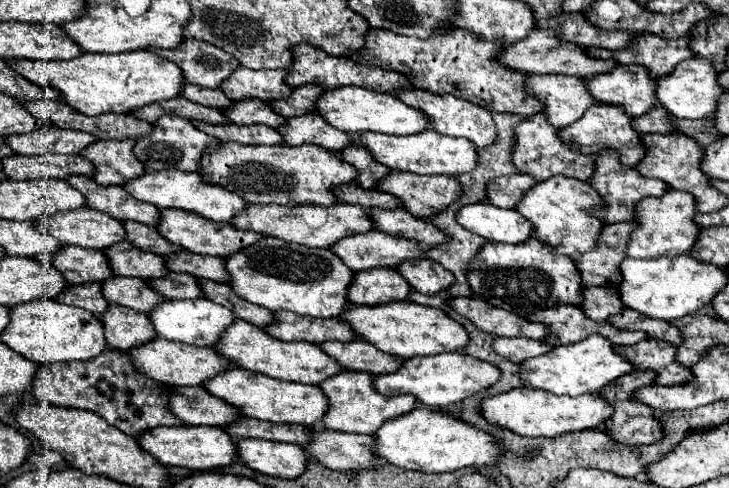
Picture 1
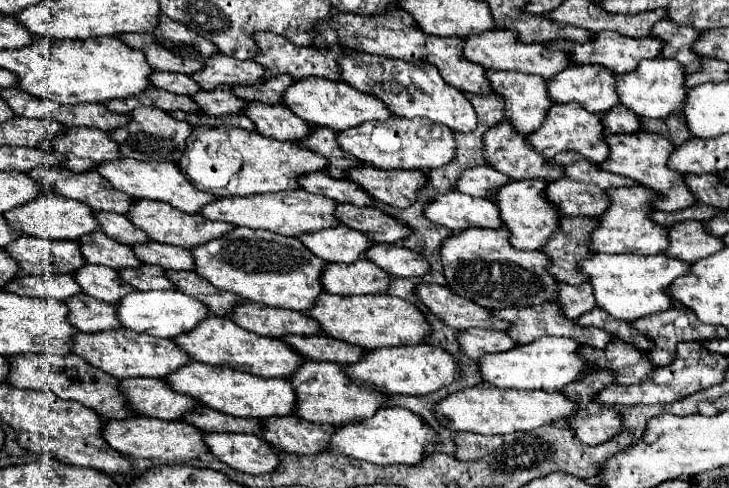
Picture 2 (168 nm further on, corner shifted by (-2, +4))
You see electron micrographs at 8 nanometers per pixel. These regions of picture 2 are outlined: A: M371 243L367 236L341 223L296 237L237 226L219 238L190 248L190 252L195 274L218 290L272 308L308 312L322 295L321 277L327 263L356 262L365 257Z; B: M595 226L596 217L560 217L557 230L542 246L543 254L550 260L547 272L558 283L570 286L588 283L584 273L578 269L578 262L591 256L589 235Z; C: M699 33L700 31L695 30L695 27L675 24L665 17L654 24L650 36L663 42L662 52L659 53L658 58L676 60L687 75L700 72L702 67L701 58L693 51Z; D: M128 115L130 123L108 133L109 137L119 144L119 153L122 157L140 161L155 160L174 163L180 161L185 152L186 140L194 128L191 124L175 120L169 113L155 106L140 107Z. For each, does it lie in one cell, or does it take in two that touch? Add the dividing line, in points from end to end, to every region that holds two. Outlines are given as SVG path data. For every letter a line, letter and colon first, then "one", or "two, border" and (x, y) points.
A: two, border (296, 236), (305, 247), (326, 263)
B: one
C: one
D: one

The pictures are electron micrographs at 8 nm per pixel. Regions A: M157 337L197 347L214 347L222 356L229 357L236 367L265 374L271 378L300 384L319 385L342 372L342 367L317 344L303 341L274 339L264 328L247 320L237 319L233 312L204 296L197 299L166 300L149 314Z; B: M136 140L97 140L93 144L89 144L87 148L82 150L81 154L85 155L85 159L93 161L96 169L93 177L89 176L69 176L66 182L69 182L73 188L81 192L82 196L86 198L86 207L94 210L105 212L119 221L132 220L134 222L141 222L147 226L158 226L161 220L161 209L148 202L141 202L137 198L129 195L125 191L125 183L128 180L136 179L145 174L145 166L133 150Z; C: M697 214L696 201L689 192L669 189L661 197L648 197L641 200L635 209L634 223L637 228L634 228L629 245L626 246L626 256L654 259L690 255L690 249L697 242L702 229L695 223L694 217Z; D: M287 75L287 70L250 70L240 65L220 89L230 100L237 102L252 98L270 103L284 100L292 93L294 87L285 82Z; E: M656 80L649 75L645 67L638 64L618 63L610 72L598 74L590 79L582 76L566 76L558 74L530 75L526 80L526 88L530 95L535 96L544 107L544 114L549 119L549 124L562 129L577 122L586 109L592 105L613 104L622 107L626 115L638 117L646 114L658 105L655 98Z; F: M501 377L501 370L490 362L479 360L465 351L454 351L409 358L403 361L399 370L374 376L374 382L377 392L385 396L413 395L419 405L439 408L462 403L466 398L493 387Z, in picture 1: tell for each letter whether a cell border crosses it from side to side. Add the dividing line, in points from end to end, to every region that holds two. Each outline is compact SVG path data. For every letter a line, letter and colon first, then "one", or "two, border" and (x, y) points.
A: two, border (237, 319), (220, 336), (214, 347)
B: two, border (91, 179), (103, 185), (115, 184), (123, 186)
C: one
D: one
E: two, border (583, 79), (585, 88), (597, 103)
F: one

